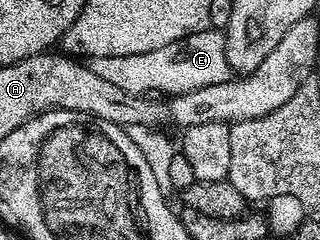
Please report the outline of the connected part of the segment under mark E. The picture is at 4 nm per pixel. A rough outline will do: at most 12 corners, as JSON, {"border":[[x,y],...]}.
{"border":[[212,27],[159,51],[94,57],[95,75],[138,95],[231,77]]}

